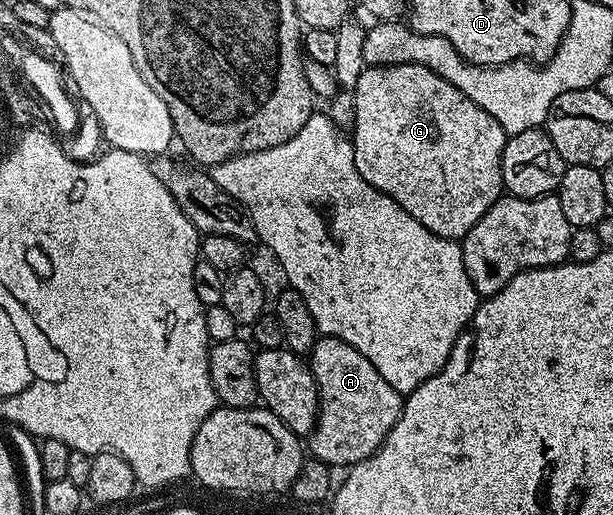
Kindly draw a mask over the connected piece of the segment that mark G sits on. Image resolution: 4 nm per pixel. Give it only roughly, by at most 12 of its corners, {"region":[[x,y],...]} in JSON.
{"region":[[422,64],[365,68],[362,180],[463,240],[504,129]]}

